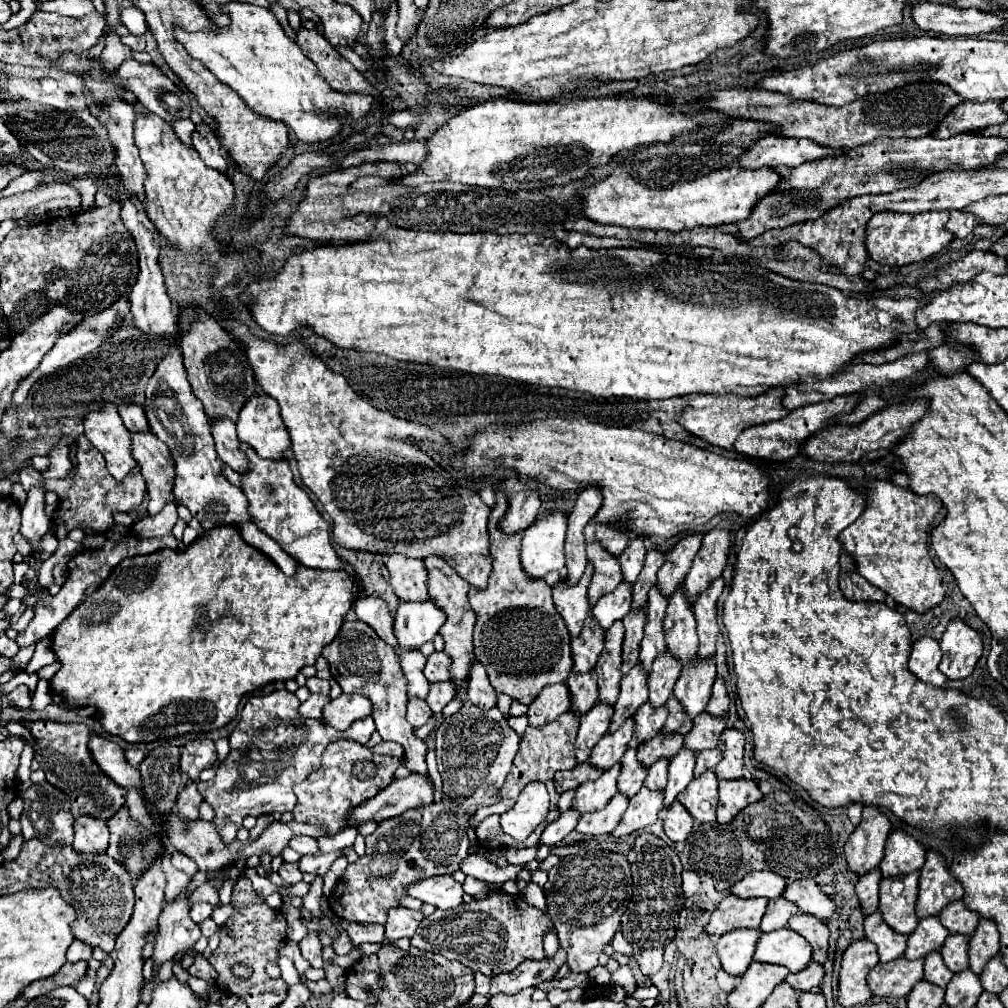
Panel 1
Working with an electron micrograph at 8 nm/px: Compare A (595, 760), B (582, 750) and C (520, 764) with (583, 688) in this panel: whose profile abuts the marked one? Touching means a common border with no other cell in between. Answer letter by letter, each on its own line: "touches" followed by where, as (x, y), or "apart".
A: apart
B: touches (589, 709)
C: touches (574, 713)

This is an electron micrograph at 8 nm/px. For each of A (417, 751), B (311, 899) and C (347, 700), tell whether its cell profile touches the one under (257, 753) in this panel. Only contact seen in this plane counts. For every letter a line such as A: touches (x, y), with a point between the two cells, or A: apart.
A: touches (374, 721)
B: apart
C: touches (342, 730)

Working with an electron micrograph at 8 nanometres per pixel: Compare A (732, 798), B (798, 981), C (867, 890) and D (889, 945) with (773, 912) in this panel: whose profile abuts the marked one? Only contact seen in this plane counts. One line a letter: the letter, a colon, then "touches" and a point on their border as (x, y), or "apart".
A: apart
B: apart
C: apart
D: apart

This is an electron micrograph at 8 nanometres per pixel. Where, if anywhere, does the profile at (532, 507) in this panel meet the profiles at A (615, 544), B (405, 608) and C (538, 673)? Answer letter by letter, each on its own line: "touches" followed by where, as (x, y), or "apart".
A: apart
B: apart
C: touches (500, 520)

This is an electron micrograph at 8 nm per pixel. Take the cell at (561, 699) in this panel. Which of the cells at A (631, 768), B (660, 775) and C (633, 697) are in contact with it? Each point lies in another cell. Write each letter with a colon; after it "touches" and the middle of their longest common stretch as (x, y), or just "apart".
A: apart
B: apart
C: apart

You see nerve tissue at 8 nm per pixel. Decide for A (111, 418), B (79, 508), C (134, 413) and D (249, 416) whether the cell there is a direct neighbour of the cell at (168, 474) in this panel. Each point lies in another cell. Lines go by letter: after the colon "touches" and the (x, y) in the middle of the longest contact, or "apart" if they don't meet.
A: touches (132, 452)
B: touches (143, 478)
C: touches (140, 432)
D: apart

